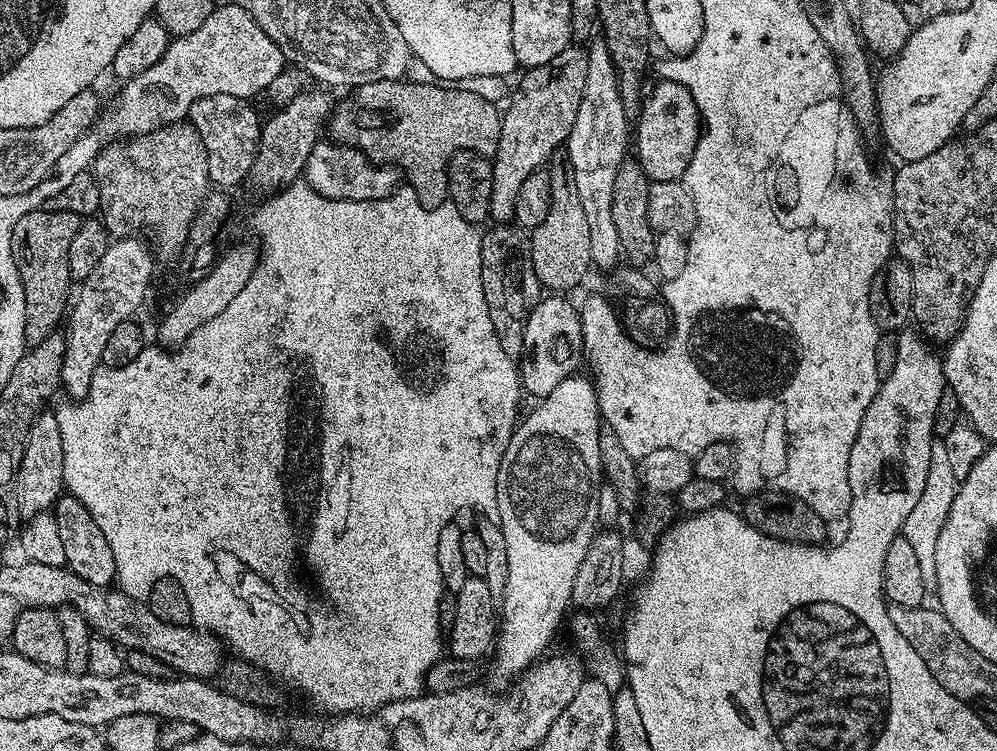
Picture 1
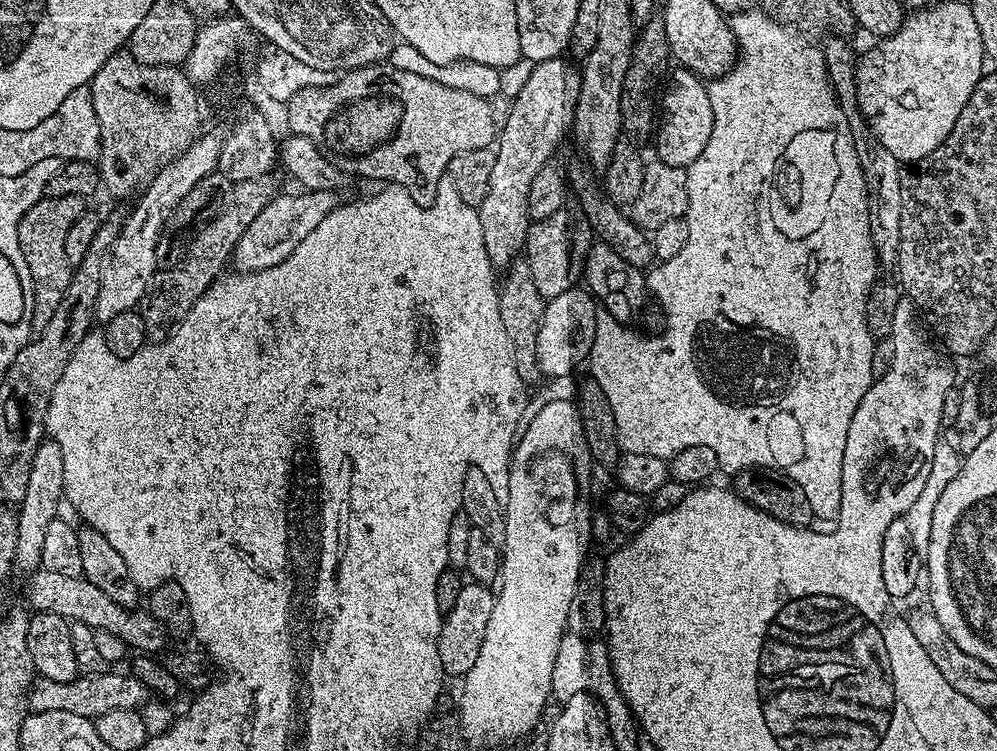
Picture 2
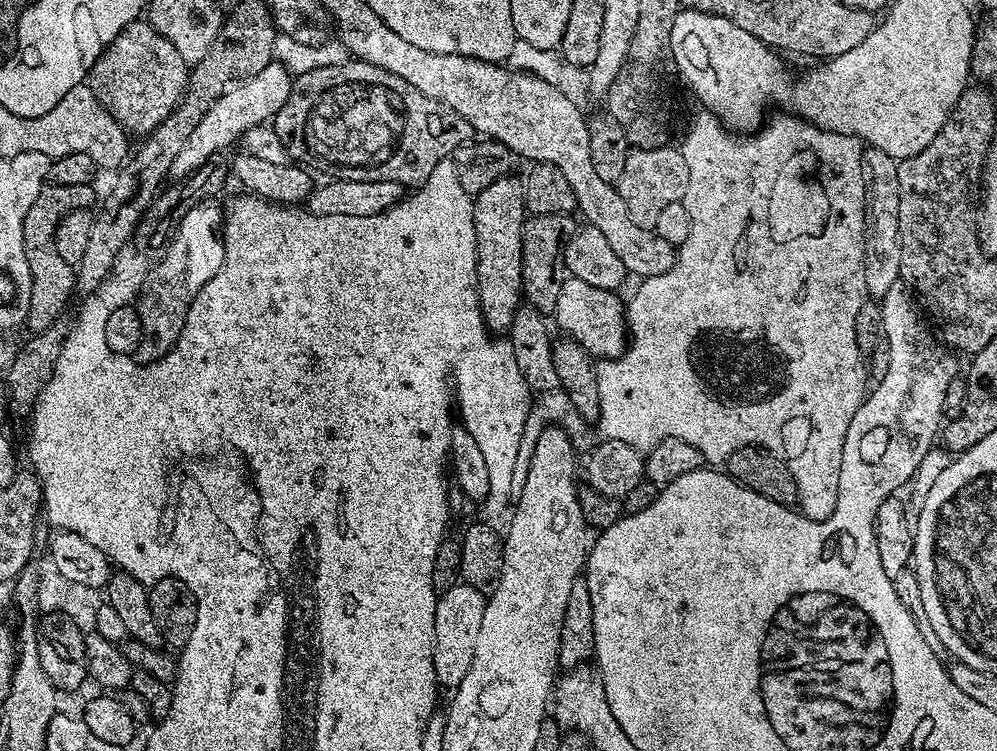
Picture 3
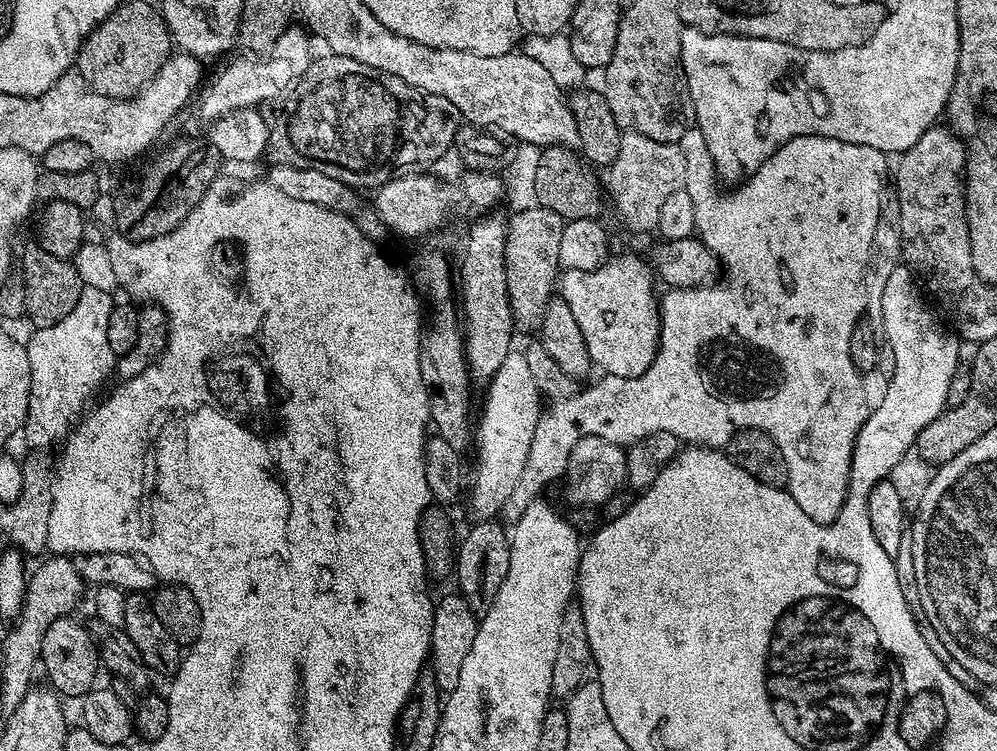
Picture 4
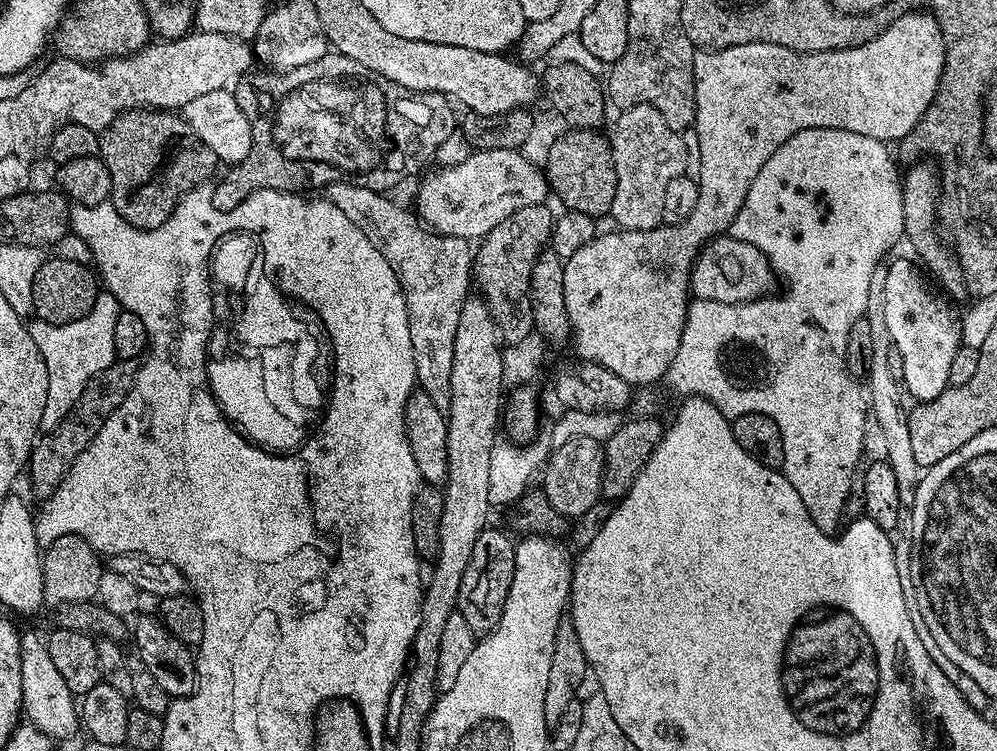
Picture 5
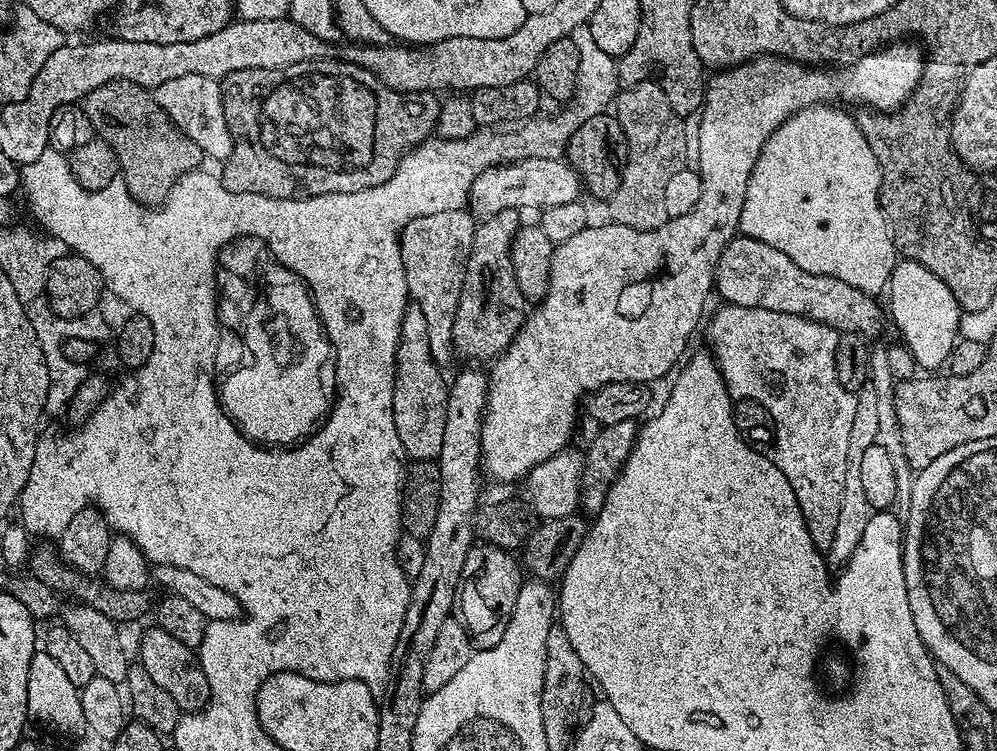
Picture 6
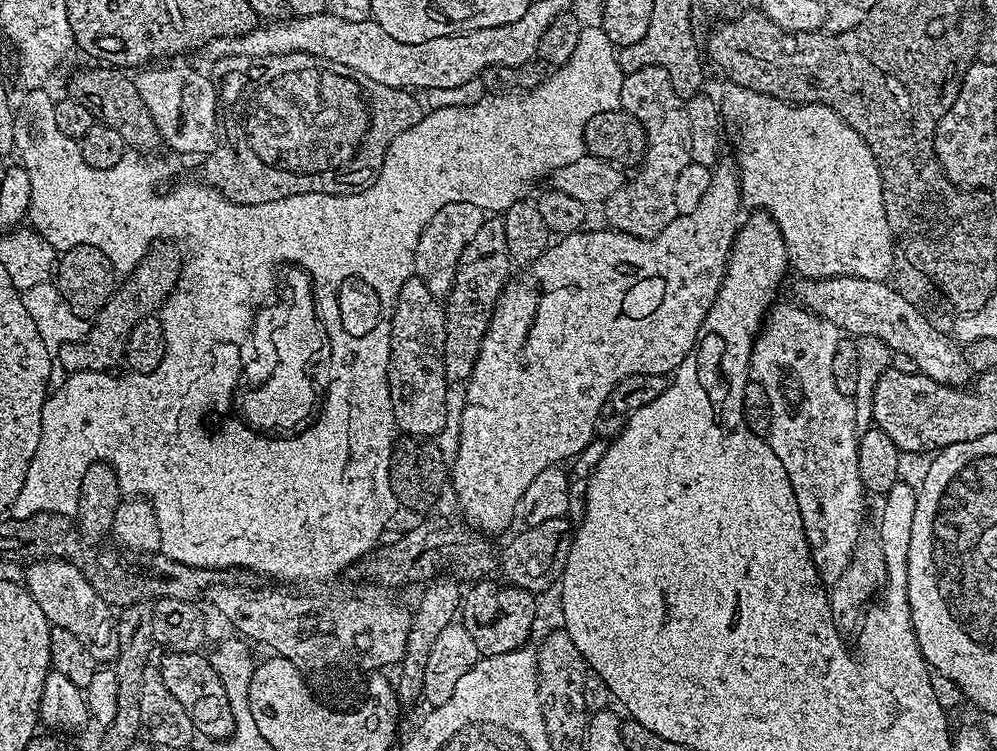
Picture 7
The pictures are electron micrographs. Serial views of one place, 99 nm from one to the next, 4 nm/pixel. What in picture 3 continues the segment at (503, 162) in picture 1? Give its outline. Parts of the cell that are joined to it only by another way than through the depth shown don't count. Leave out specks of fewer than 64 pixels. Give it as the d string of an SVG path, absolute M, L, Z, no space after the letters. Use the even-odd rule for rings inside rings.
M504 175L491 182L484 190L474 196L472 205L474 206L474 234L476 235L476 289L478 290L478 302L480 303L480 312L484 315L484 324L488 331L493 334L507 333L512 327L512 319L517 310L522 306L522 297L524 295L524 275L522 274L522 238L524 237L524 226L526 223L526 209L524 207L524 186L519 179L511 180L511 175Z

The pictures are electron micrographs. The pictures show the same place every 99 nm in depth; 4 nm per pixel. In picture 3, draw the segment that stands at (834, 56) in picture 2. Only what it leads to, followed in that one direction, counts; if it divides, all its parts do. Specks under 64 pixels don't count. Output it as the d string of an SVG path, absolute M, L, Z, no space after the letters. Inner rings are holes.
M865 147L862 174L867 180L864 274L869 297L882 300L894 284L901 281L902 236L899 227L901 190L898 183L898 162L886 150Z

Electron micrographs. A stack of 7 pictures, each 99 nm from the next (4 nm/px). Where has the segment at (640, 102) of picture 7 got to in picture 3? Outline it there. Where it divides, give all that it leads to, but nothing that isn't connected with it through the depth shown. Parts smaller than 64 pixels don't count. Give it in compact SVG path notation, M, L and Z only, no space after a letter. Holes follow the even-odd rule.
M665 146L632 148L622 170L622 178L615 185L622 194L622 202L626 202L626 210L630 210L630 218L638 222L638 226L655 229L658 214L664 207L670 206L670 202L683 200L686 182L690 182L690 169L686 166L686 158L682 158L679 147Z

